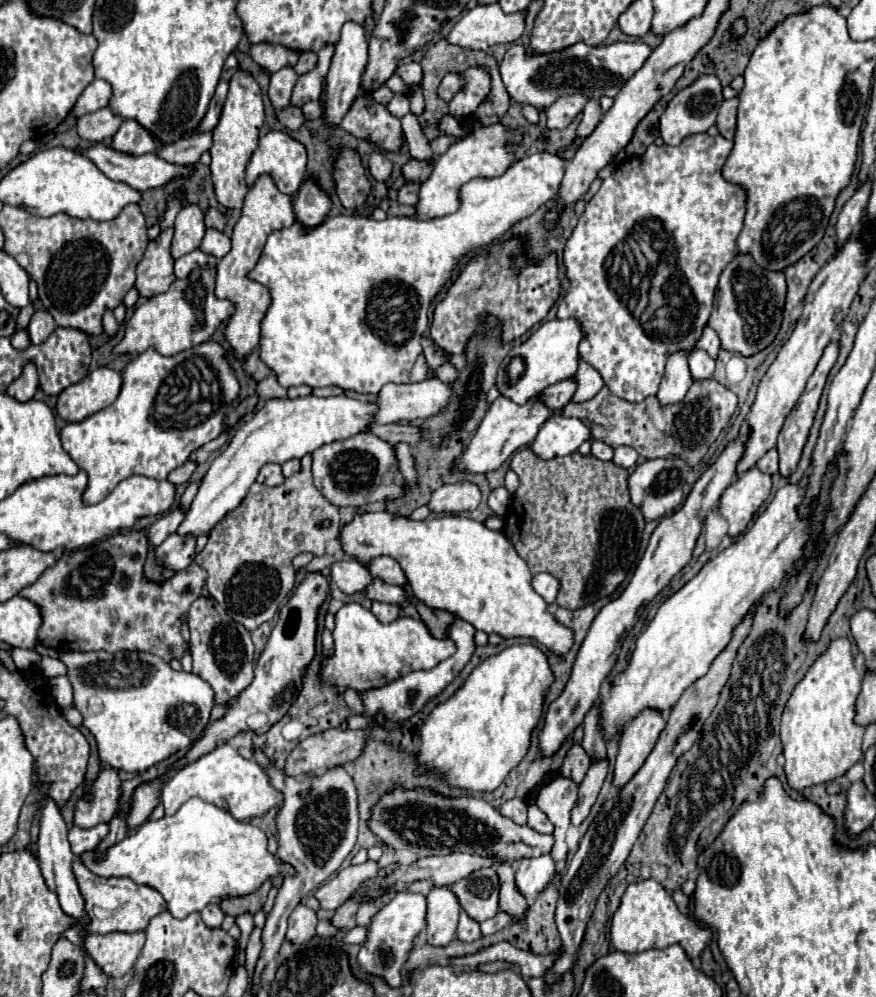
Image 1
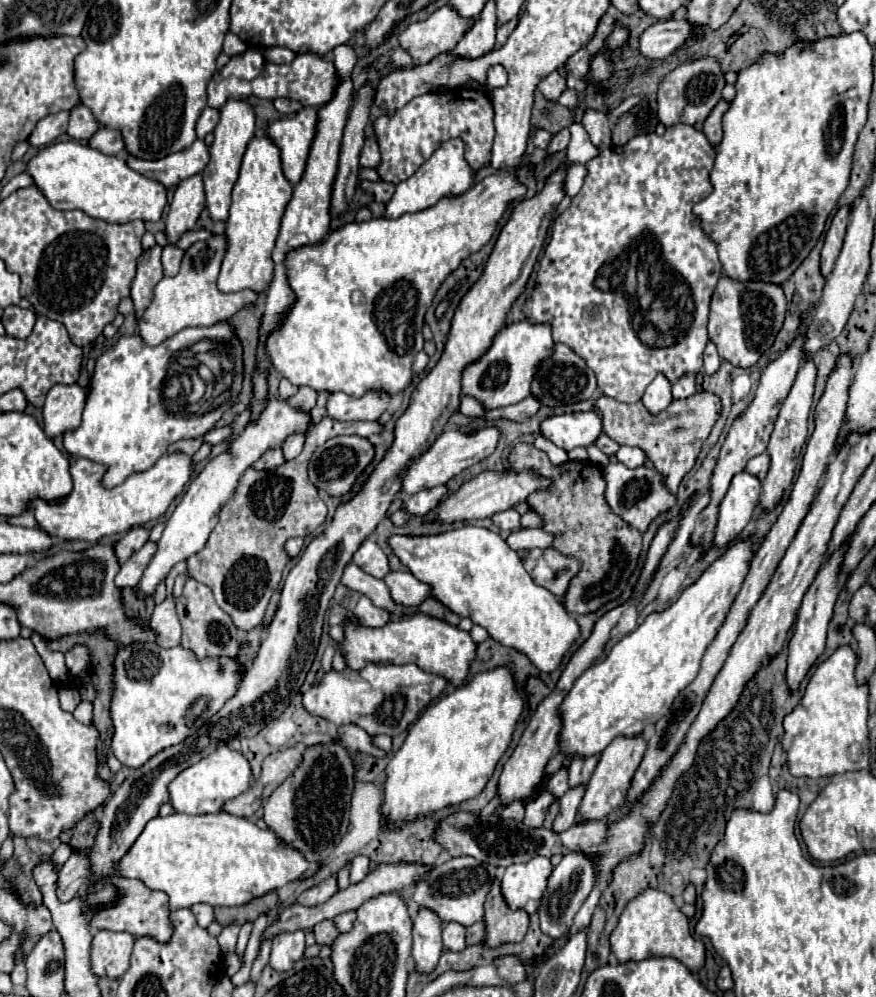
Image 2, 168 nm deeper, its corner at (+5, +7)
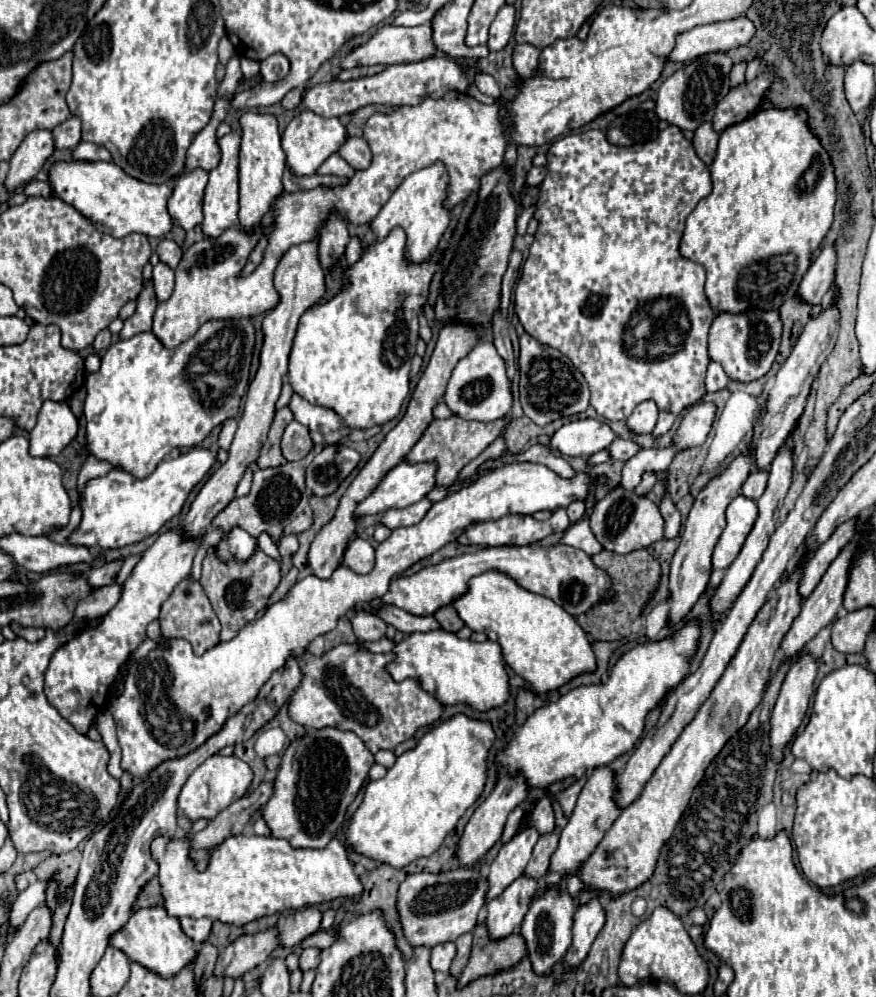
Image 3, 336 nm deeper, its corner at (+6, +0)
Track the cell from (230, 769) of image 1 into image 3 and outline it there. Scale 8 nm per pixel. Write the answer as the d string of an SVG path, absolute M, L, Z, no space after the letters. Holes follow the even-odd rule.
M212 755L208 757L200 767L192 771L188 781L184 783L180 795L178 795L178 807L192 819L214 819L220 811L224 811L230 803L238 801L240 797L246 795L250 783L254 779L252 769L238 757L222 757L222 755Z

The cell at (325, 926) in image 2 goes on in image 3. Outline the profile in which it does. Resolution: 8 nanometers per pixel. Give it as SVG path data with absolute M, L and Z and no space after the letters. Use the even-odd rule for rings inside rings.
M304 949L300 953L300 971L308 971L308 969L316 969L318 967L318 959L320 959L320 949Z

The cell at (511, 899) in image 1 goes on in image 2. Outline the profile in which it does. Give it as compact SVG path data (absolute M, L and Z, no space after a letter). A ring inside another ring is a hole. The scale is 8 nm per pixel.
M495 880L485 900L485 926L487 946L499 946L503 942L521 942L529 928L529 914L519 908L513 910L503 898L501 882Z

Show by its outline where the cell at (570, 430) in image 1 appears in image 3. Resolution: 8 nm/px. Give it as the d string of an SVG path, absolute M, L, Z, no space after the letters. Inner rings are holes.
M598 419L572 421L562 425L552 437L552 449L568 457L590 457L614 441L614 431Z

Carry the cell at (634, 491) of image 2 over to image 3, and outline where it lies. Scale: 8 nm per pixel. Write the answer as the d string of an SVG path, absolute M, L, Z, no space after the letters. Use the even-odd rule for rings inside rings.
M616 487L596 503L590 515L590 529L604 549L624 555L636 549L646 549L654 541L660 541L664 533L664 519L658 507L648 497L638 497L634 491Z

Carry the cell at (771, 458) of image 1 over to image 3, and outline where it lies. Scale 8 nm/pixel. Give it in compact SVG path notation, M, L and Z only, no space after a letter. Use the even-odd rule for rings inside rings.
M752 471L748 475L748 479L744 481L744 485L742 485L742 495L746 495L752 501L760 499L760 495L766 489L766 481L768 481L768 473L766 471Z

